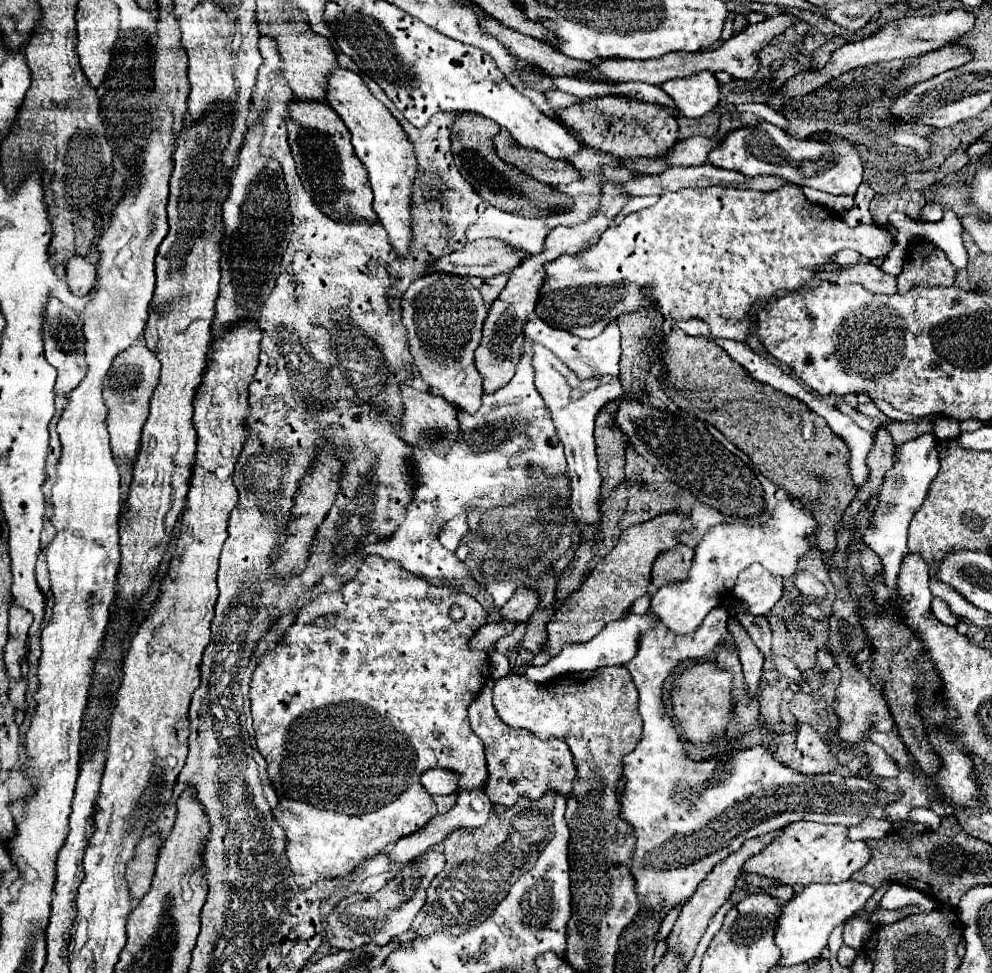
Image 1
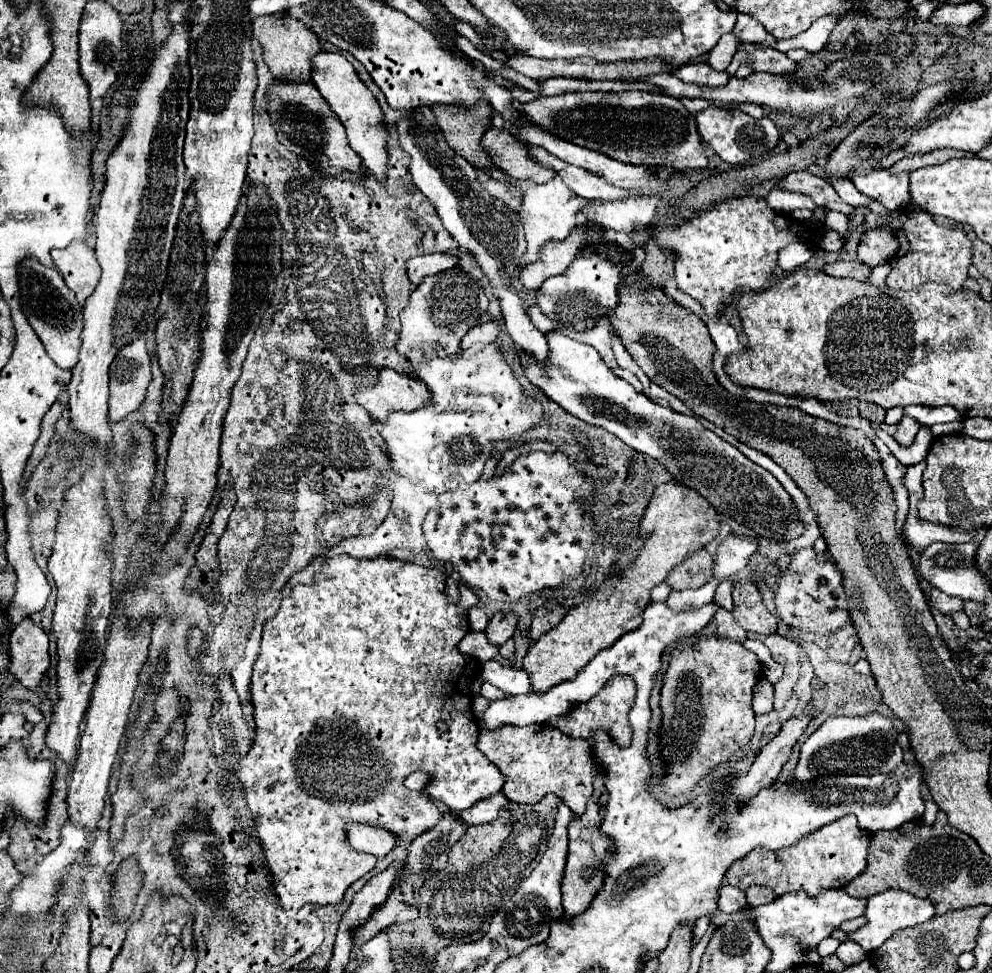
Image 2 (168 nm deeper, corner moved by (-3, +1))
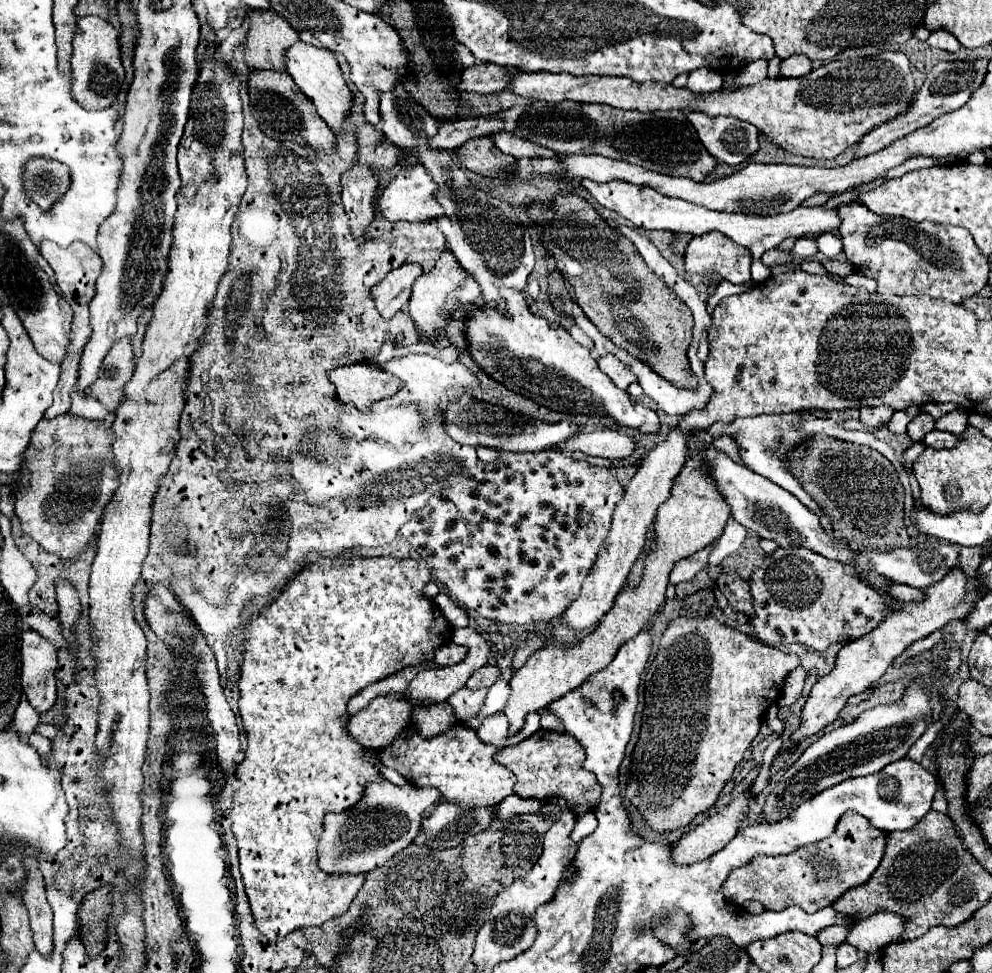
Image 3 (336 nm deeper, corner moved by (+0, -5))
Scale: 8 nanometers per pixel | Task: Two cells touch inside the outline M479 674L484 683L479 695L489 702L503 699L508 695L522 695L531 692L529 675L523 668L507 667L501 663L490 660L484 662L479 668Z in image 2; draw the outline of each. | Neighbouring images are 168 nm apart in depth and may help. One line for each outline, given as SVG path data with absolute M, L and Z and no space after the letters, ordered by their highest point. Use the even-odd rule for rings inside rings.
M490 660L479 668L479 674L484 682L492 683L506 695L522 695L531 692L529 675L523 668L507 667Z
M484 682L482 684L479 695L481 695L481 698L488 699L489 702L508 697L508 695L506 695L506 693L503 693L503 691L500 691L498 687L495 687L492 685L492 683L488 682Z

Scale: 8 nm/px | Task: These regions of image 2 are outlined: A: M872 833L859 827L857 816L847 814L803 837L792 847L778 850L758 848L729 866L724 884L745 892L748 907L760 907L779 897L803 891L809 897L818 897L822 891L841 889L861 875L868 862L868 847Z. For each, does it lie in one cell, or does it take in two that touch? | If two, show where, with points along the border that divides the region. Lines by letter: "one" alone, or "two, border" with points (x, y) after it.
A: two, border (744, 891), (752, 884), (759, 884), (768, 887), (776, 896)

